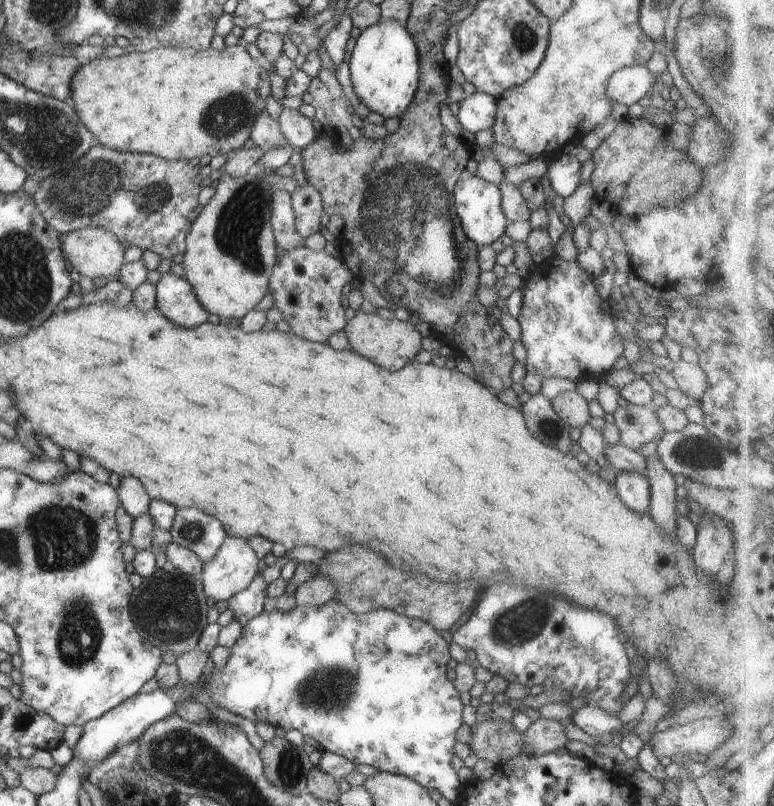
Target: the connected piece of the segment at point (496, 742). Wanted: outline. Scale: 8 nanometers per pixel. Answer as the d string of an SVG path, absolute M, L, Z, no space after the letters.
M477 721L471 729L469 748L480 760L498 765L521 752L522 732L500 721Z

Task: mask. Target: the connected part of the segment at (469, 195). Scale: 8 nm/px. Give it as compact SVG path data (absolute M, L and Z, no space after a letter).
M465 172L455 184L452 198L455 204L454 214L458 215L458 222L461 224L463 233L479 247L491 245L505 233L509 220L502 212L499 185L482 180L480 177L473 177Z

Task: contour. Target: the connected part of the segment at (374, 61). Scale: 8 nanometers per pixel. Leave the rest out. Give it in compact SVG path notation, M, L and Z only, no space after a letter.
M383 21L361 30L350 54L351 86L362 104L386 118L398 118L418 88L419 54L410 33L396 21Z

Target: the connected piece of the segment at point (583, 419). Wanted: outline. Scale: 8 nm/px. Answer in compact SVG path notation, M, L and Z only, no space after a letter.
M564 391L551 400L560 418L570 426L581 429L590 418L588 403L577 391Z

